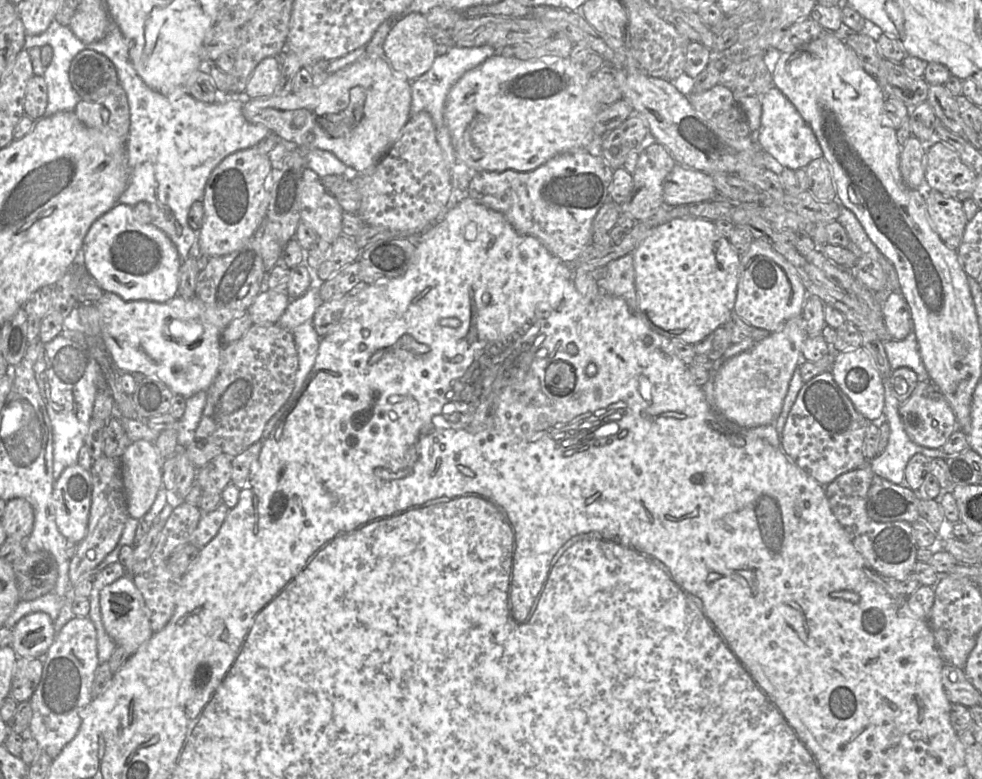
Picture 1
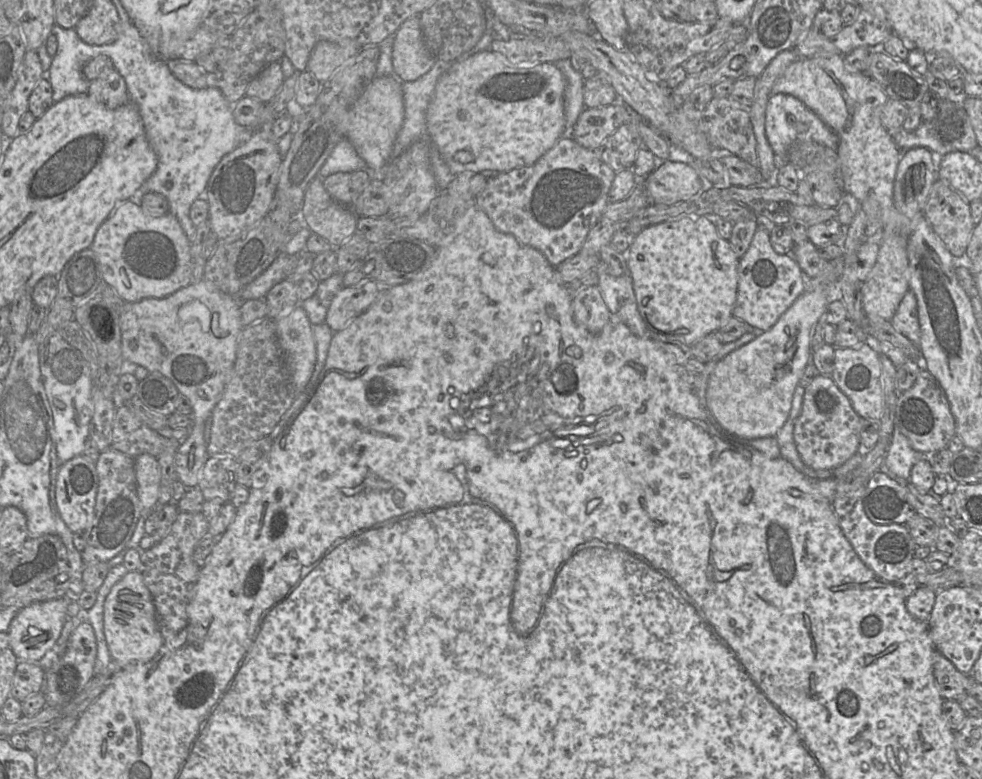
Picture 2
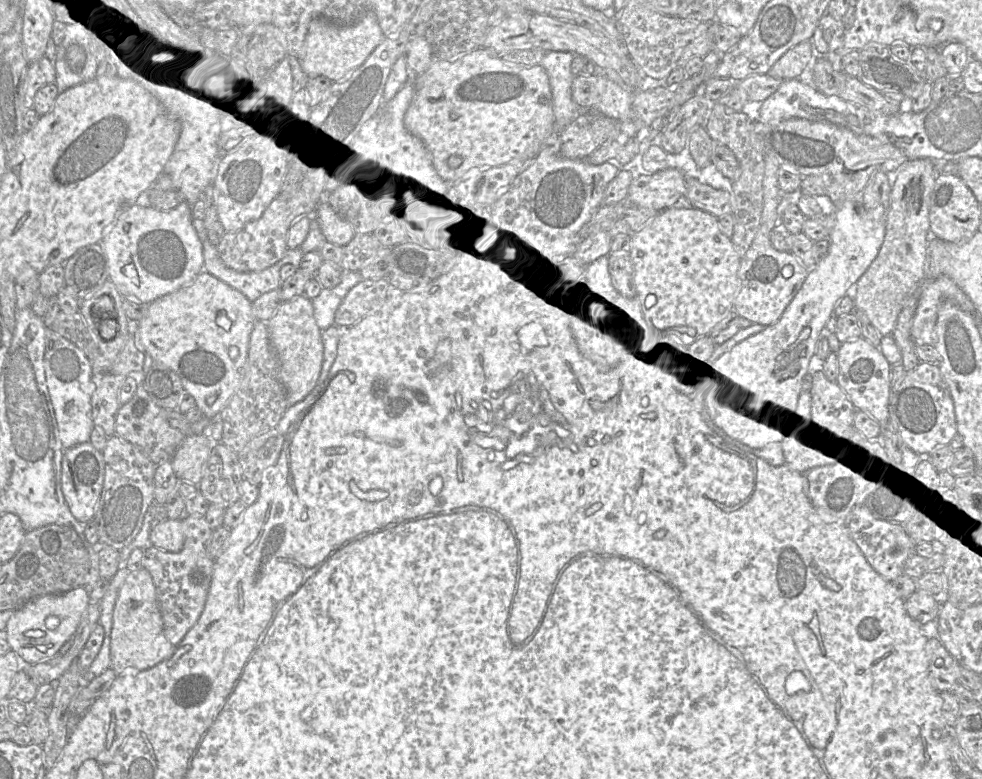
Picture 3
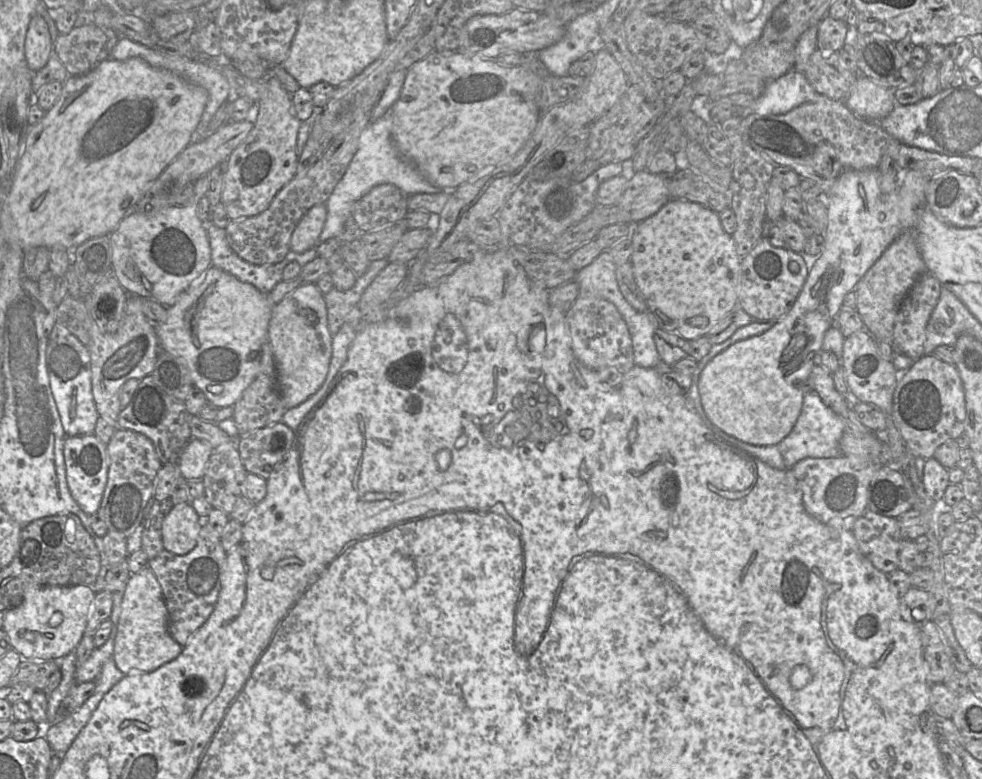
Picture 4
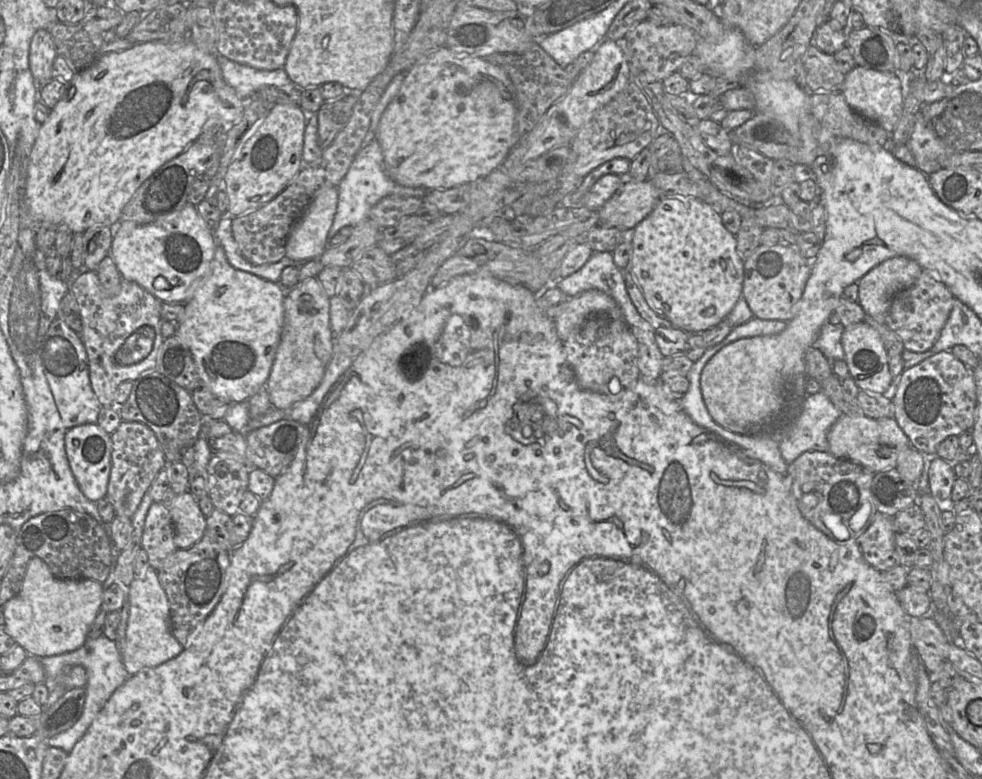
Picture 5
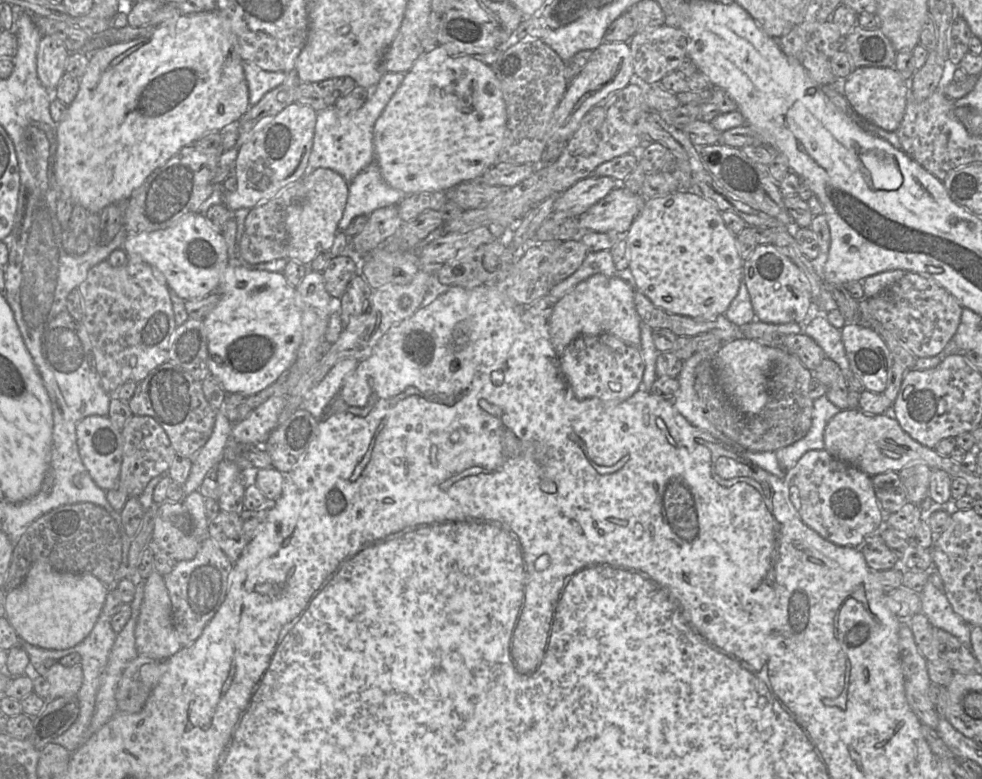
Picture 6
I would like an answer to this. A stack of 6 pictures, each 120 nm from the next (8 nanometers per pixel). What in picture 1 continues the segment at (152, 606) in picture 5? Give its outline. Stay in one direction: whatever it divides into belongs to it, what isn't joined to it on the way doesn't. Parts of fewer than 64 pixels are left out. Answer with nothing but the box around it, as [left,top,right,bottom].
[100,574,153,655]

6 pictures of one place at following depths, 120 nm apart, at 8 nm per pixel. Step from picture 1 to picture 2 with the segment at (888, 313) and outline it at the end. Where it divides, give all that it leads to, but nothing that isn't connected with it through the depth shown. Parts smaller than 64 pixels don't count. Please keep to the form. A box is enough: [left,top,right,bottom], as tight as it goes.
[890,290,921,344]

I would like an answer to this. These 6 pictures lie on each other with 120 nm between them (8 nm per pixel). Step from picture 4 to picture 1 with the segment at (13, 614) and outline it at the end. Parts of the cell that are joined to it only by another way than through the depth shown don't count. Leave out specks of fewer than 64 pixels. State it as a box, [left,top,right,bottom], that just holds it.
[12,612,54,658]

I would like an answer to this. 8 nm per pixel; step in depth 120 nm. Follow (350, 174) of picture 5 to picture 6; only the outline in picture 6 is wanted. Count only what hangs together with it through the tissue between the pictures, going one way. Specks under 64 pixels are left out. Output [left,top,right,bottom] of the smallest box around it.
[338,161,408,233]

